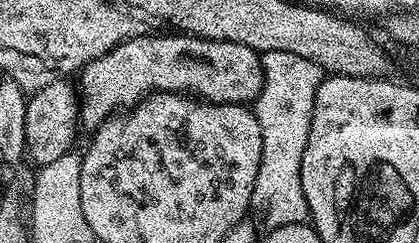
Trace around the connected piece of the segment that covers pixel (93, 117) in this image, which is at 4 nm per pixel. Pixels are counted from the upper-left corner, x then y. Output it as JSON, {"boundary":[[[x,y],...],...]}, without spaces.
{"boundary":[[[165,31],[162,37],[148,37],[142,35],[140,37],[132,37],[130,41],[119,43],[119,47],[115,47],[111,51],[107,51],[107,55],[103,55],[99,59],[95,59],[90,65],[86,65],[84,69],[80,70],[79,78],[79,100],[81,103],[81,119],[79,122],[82,130],[96,131],[102,123],[109,117],[114,116],[118,111],[128,111],[134,105],[138,105],[144,97],[148,97],[150,93],[156,91],[159,93],[184,93],[192,95],[197,99],[204,99],[213,102],[214,105],[239,105],[242,103],[256,102],[257,96],[261,94],[263,87],[263,67],[261,66],[261,54],[256,53],[251,47],[245,47],[243,43],[231,43],[230,41],[212,41],[206,37],[191,37],[188,35],[178,35],[173,31]]]}

